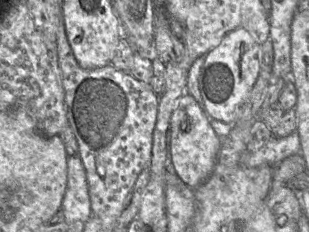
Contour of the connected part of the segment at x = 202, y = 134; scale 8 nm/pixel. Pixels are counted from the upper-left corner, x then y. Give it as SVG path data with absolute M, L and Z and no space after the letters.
M186 92L180 98L170 119L171 166L184 184L197 188L210 177L217 162L221 140L198 102Z

